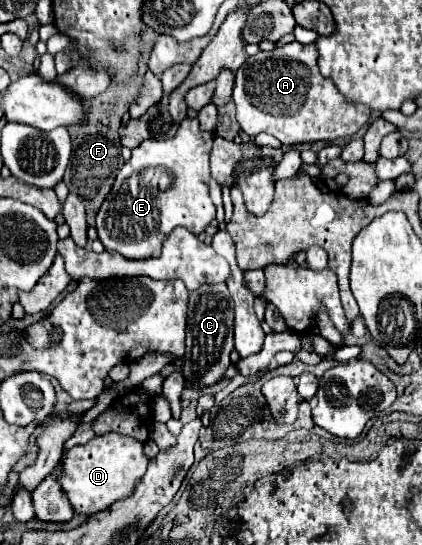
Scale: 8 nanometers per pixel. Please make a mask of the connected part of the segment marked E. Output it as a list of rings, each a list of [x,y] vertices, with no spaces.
[[[186,118],[176,136],[168,140],[144,140],[138,148],[132,150],[132,158],[122,166],[116,176],[114,188],[106,196],[98,216],[96,216],[96,230],[98,238],[106,250],[118,252],[128,260],[142,260],[142,258],[156,258],[160,256],[160,246],[164,238],[176,228],[182,226],[192,234],[200,234],[216,216],[216,206],[210,198],[210,166],[208,156],[214,142],[216,132],[204,132],[198,128],[196,118]]]

